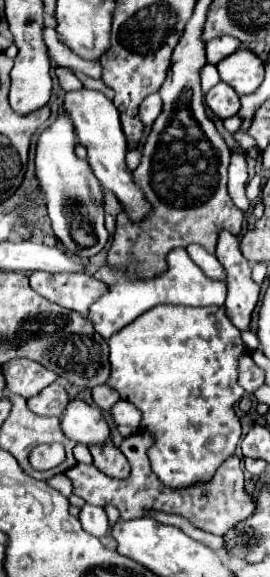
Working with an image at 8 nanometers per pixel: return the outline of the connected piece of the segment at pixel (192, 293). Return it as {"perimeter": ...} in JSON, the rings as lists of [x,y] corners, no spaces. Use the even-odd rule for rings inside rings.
{"perimeter":[[[174,249],[166,257],[168,271],[160,275],[158,279],[146,279],[146,281],[126,281],[120,271],[112,271],[112,267],[104,265],[96,271],[96,277],[110,285],[108,293],[102,295],[96,303],[90,305],[88,319],[94,325],[94,329],[104,337],[112,337],[122,327],[132,323],[138,315],[152,309],[160,303],[174,303],[174,305],[190,305],[190,307],[202,307],[202,305],[224,305],[226,301],[226,283],[224,281],[212,281],[208,279],[202,269],[188,257],[186,249]]]}

